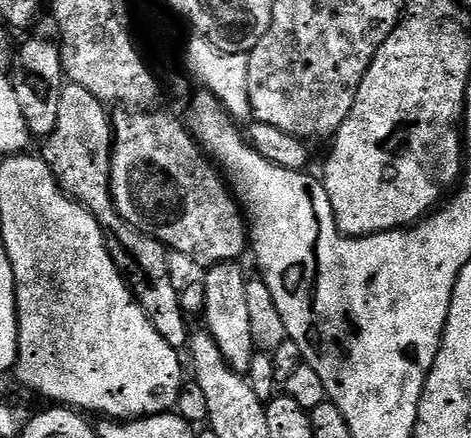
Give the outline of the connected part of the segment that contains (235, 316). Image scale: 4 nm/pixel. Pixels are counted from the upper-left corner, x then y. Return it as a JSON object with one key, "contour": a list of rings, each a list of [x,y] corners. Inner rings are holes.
{"contour":[[[241,262],[216,263],[209,268],[204,277],[206,299],[204,318],[208,326],[208,334],[214,338],[226,364],[239,373],[249,372],[256,354],[256,344],[252,333],[252,309],[248,305],[250,288],[248,278],[242,272]]]}

